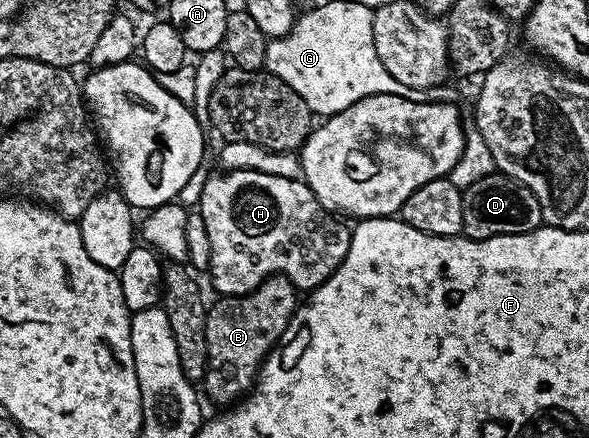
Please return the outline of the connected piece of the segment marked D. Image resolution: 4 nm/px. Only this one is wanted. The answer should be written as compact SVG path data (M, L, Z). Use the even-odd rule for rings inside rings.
M494 171L479 183L461 190L463 199L463 227L461 233L473 241L491 239L499 235L523 235L542 228L539 199L523 183L514 177L507 177L500 171Z

